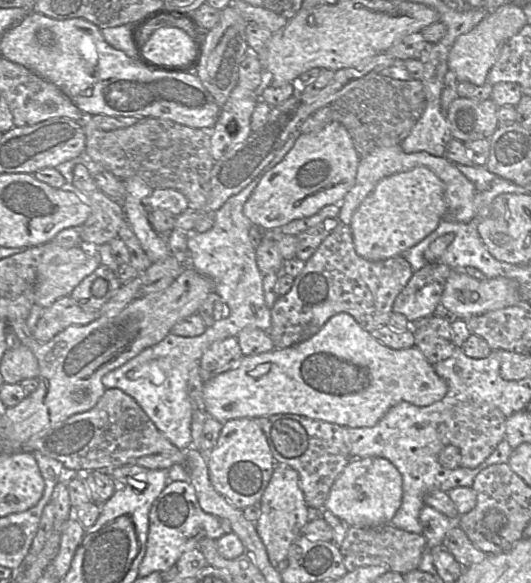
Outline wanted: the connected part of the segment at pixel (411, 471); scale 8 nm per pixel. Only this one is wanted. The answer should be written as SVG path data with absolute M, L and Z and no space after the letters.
M440 401L425 407L400 402L373 427L346 429L346 444L351 459L382 457L389 460L401 474L402 501L389 523L408 532L422 533L419 513L425 505L425 493L432 490L447 492L455 487L471 487L480 471L493 464L507 463L513 450L508 441L503 439L491 455L476 468L459 467L451 470L442 467L438 455L445 445L437 432L438 426L445 421L445 411L441 411L442 407Z

